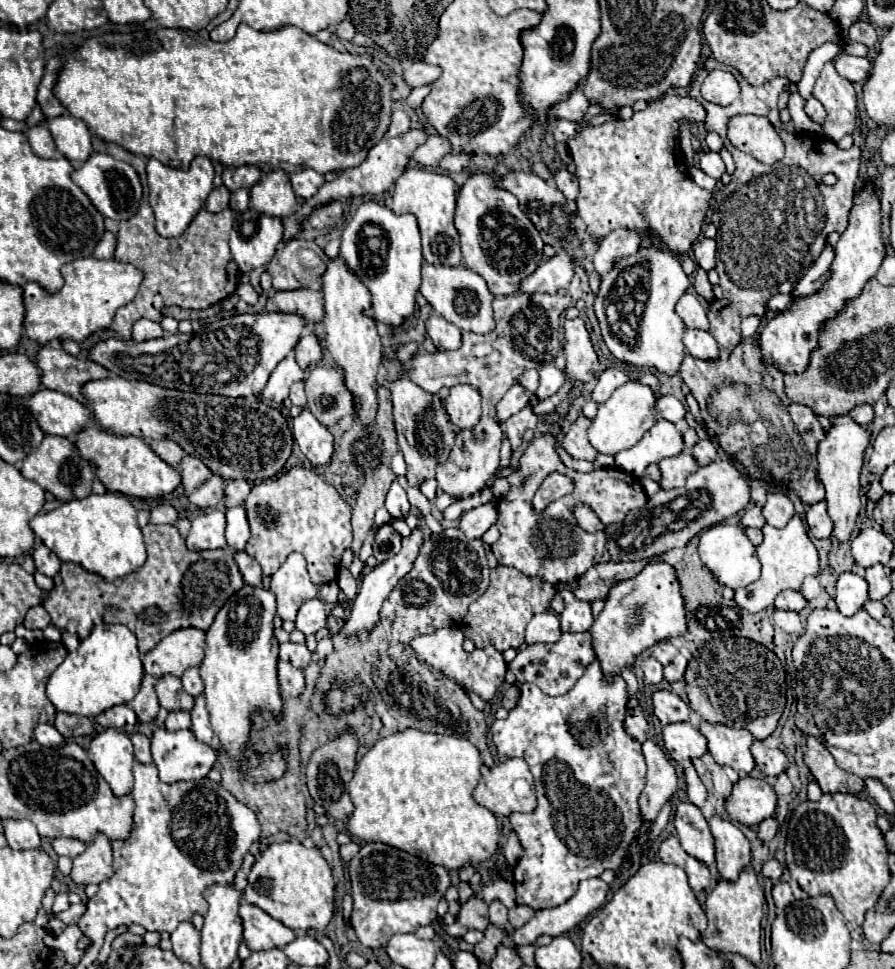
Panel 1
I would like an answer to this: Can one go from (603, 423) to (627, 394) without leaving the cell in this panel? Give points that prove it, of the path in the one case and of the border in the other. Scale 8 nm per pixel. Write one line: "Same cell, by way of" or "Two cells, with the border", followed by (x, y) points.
Same cell, by way of (619, 414)

